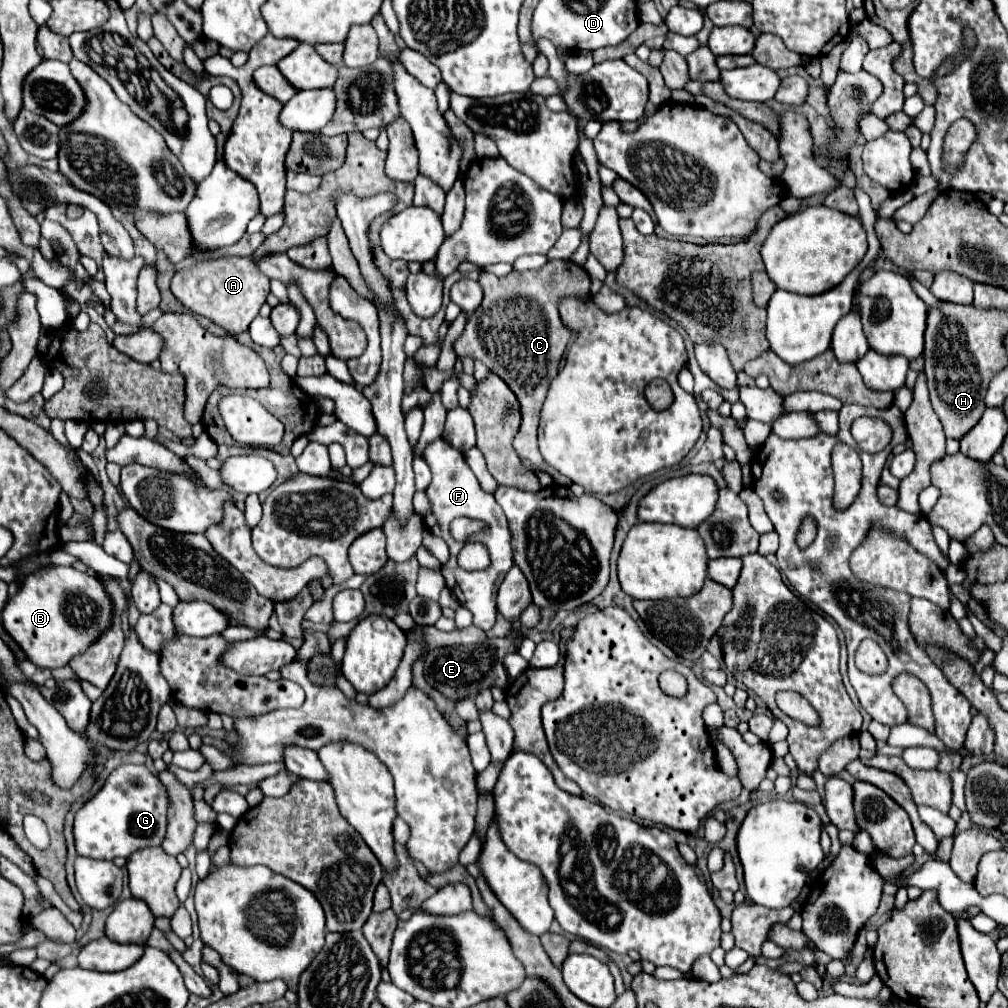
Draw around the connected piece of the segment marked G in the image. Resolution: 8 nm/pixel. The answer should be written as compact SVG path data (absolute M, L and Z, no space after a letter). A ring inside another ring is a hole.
M118 765L108 775L104 787L76 813L74 837L78 855L114 859L128 857L136 849L148 845L162 845L168 829L166 805L166 785L162 785L156 775L152 775L144 765ZM132 777L140 779L142 785L134 787L130 783Z

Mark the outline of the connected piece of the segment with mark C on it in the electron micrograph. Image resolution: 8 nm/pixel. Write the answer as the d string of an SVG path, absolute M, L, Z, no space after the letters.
M552 259L536 271L512 271L506 277L482 273L480 285L484 289L484 299L472 313L464 333L454 341L452 347L456 355L480 359L492 373L496 373L510 385L522 405L522 425L518 435L514 437L516 453L528 459L536 469L546 471L554 479L554 483L570 487L572 483L556 469L550 469L542 459L538 451L536 431L550 381L558 375L560 359L566 351L568 339L572 337L572 333L562 325L558 303L568 295L586 297L586 293L590 291L590 275L584 267L572 261Z

